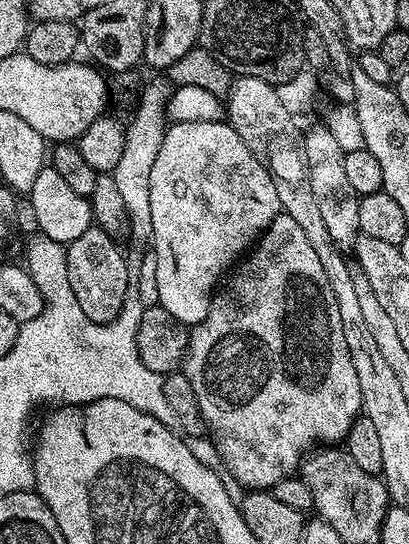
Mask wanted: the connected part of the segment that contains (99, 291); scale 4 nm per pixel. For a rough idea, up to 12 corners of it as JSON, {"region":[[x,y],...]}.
{"region":[[93,224],[65,252],[79,308],[115,322],[126,255]]}

